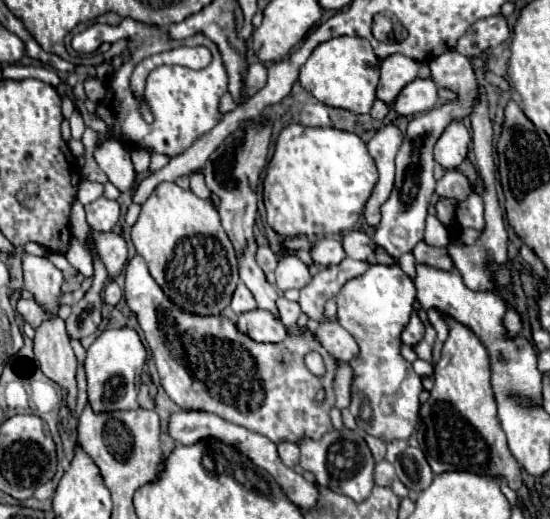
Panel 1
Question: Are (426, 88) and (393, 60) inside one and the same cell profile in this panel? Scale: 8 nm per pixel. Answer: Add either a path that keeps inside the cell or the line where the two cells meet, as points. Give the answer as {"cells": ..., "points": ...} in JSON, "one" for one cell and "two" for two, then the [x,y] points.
{"cells":"two","points":[[391,106],[396,102],[400,91],[408,83],[419,78]]}

